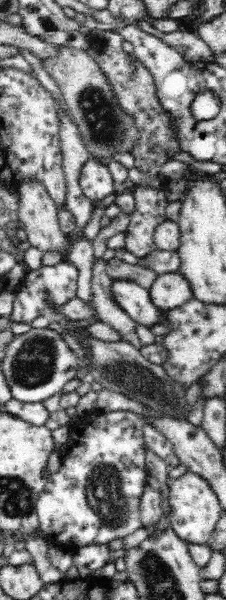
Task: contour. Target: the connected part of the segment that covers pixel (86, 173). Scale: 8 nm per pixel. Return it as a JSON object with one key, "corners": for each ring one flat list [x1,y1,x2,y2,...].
{"corners":[[92,158,86,161,80,175,80,185,84,195,92,202,115,195,114,178,107,164]]}

